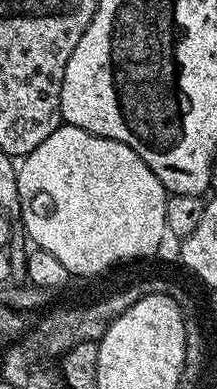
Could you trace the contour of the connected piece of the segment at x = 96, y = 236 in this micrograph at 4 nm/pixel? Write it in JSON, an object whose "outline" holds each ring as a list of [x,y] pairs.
{"outline":[[[68,124],[58,125],[57,130],[55,132],[51,132],[51,136],[47,136],[47,140],[43,140],[43,144],[39,144],[35,149],[33,149],[33,151],[26,154],[24,158],[20,159],[19,169],[17,171],[17,196],[19,199],[19,207],[21,206],[21,220],[25,224],[25,230],[29,233],[30,240],[33,241],[32,245],[54,254],[59,262],[63,264],[63,268],[67,268],[70,275],[73,276],[77,276],[77,274],[101,274],[108,268],[108,266],[113,266],[116,262],[123,261],[124,258],[145,258],[148,254],[153,254],[160,248],[161,241],[164,240],[165,234],[167,235],[167,201],[165,202],[165,198],[167,199],[167,191],[165,189],[165,185],[163,185],[155,176],[155,172],[151,172],[149,165],[146,164],[146,162],[143,161],[142,158],[140,158],[138,154],[135,153],[135,151],[133,151],[133,149],[131,149],[127,144],[123,144],[114,138],[104,138],[98,134],[92,134],[91,132],[87,132],[78,126],[71,126]]]}

